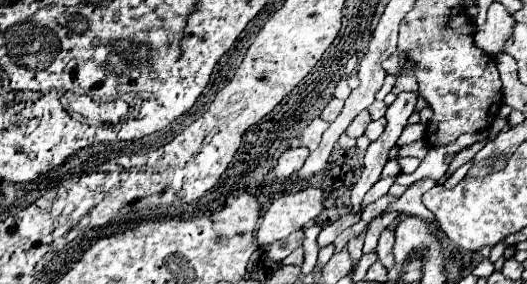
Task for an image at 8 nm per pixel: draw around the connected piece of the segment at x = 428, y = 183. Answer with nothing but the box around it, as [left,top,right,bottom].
[386,179,440,231]

